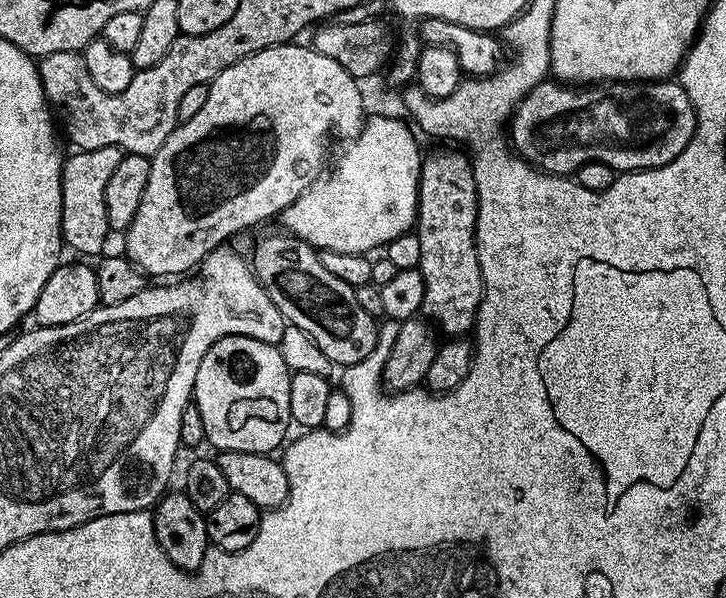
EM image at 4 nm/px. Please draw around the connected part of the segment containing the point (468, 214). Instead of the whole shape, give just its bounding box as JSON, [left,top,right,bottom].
[414,152,484,338]

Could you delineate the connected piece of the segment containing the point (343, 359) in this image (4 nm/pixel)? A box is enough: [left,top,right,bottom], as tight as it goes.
[250,235,377,366]

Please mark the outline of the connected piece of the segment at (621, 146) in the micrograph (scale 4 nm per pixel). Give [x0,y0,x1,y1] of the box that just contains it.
[510,78,696,177]

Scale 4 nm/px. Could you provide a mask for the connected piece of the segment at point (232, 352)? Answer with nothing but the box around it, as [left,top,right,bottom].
[194,336,292,453]

